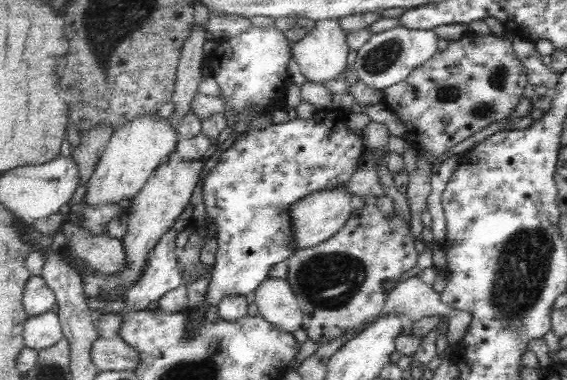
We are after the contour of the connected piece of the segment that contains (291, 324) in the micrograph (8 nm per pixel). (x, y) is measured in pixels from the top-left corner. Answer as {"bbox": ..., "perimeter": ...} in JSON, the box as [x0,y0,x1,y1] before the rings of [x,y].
{"bbox":[255,278,303,333],"perimeter":[[[266,278],[255,289],[259,316],[286,333],[298,331],[303,313],[290,284],[284,279]]]}

